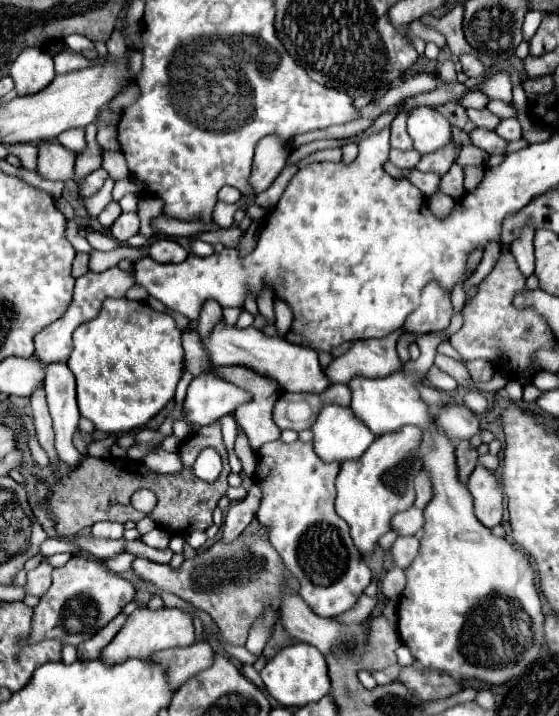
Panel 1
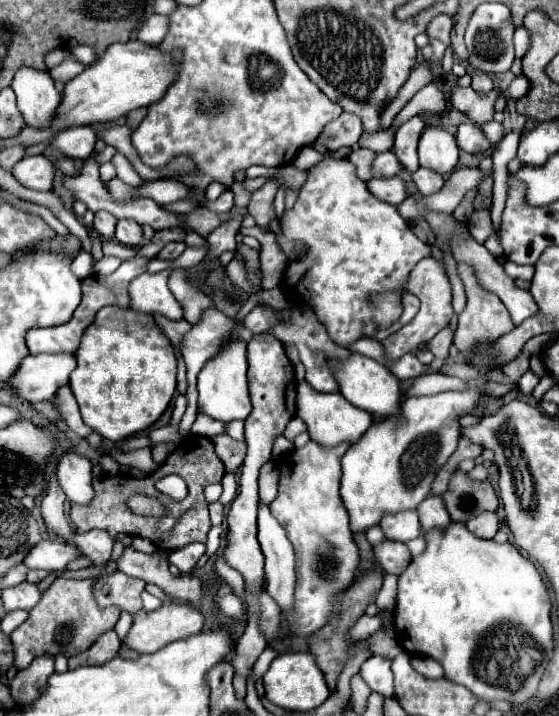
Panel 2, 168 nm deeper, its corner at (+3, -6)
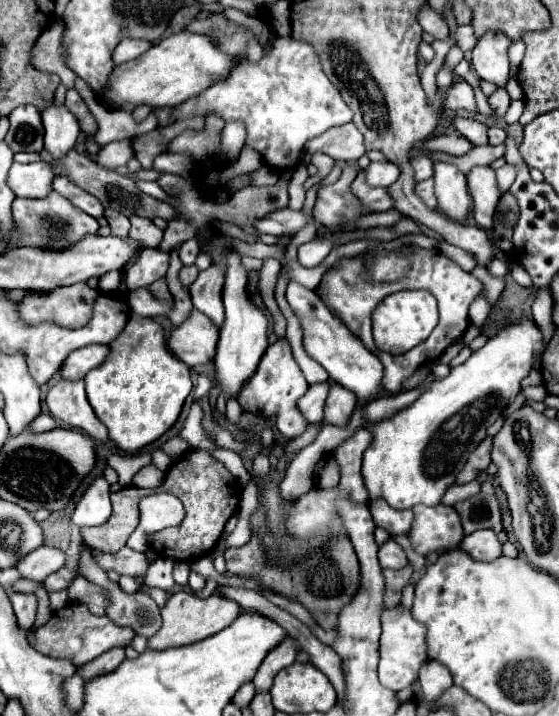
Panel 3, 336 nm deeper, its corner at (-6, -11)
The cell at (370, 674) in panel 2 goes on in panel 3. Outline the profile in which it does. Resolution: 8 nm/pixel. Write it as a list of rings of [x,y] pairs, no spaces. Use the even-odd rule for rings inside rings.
[[[402,605],[384,611],[382,613],[382,637],[380,637],[380,665],[378,665],[378,677],[380,683],[392,691],[402,691],[410,687],[410,683],[418,677],[418,669],[422,665],[422,653],[424,661],[426,657],[426,641],[424,641],[424,627],[412,619],[410,611],[402,609]]]

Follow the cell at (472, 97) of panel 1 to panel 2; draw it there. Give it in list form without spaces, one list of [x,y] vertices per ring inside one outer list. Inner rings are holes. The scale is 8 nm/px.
[[[523,74],[516,76],[507,91],[501,93],[497,98],[495,102],[495,111],[503,111],[509,99],[519,99],[525,96],[529,89],[528,79]]]

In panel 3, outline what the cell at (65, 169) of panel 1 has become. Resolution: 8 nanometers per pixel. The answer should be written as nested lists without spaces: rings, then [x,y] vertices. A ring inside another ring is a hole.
[[[14,163],[8,173],[8,185],[16,193],[16,197],[30,197],[40,199],[52,191],[54,173],[48,163]]]

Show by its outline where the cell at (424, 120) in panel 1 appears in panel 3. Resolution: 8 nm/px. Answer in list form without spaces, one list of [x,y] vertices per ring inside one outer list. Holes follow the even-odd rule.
[[[440,161],[434,163],[434,181],[436,181],[438,211],[442,211],[454,221],[466,219],[466,215],[470,215],[472,209],[466,175],[454,163]]]

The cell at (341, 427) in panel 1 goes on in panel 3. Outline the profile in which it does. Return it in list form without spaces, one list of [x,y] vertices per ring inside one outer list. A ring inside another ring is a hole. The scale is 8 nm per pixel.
[[[330,383],[330,395],[324,405],[324,423],[334,427],[346,427],[350,423],[352,411],[356,407],[356,395],[338,387],[338,383]]]

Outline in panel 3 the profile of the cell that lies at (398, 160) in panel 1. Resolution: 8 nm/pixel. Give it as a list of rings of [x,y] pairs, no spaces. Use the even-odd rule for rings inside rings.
[[[376,161],[376,163],[370,163],[364,173],[366,173],[366,181],[370,185],[374,185],[374,187],[390,187],[398,179],[400,169],[390,161]]]

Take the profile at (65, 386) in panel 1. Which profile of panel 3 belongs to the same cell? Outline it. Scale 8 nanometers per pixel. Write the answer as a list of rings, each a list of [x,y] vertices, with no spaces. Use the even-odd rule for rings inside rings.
[[[102,475],[96,477],[76,503],[72,511],[72,523],[78,527],[94,527],[106,523],[106,519],[112,513],[108,495],[110,495],[108,481]]]

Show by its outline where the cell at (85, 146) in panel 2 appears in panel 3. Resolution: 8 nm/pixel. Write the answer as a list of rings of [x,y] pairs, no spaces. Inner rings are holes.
[[[78,79],[74,89],[82,95],[82,99],[86,101],[90,113],[96,117],[96,121],[100,125],[98,133],[92,137],[100,147],[104,147],[110,141],[132,139],[132,137],[148,133],[158,126],[157,119],[152,112],[142,123],[136,124],[126,111],[110,111],[110,109],[106,109],[98,101],[98,97],[92,93],[92,89],[86,85],[86,81],[82,81],[82,79]]]

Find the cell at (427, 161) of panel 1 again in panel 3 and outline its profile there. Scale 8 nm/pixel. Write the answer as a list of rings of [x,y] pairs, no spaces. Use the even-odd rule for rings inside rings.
[[[432,179],[420,181],[420,183],[416,185],[416,191],[418,191],[418,195],[426,201],[426,205],[428,205],[430,209],[436,209],[438,199],[436,199],[436,195],[434,195],[434,181],[432,181]]]

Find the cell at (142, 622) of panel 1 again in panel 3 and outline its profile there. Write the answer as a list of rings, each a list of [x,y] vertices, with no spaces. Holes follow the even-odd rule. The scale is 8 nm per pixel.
[[[178,591],[174,595],[170,595],[166,607],[162,609],[162,627],[158,629],[158,633],[154,637],[148,639],[148,649],[162,651],[162,649],[182,647],[182,645],[202,641],[202,639],[222,631],[224,627],[228,627],[238,615],[240,615],[240,605],[230,599],[224,599],[220,595],[210,595],[208,599],[200,599],[194,593]]]

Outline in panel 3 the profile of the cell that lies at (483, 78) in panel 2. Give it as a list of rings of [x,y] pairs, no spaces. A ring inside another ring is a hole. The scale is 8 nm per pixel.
[[[496,89],[496,91],[488,97],[488,103],[490,103],[490,107],[496,111],[498,117],[504,117],[504,113],[506,113],[506,109],[508,109],[508,105],[510,105],[510,97],[508,97],[506,89]]]

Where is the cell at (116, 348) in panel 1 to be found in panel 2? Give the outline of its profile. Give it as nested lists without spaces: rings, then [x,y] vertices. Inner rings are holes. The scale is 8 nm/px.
[[[105,306],[103,310],[99,310],[95,322],[85,330],[83,338],[81,338],[81,346],[77,350],[77,368],[71,372],[71,390],[79,402],[79,410],[81,410],[81,416],[83,416],[83,422],[93,428],[95,432],[99,432],[103,438],[111,440],[111,442],[121,442],[145,428],[149,428],[163,412],[165,408],[169,406],[173,394],[175,394],[175,388],[177,388],[177,360],[175,360],[175,354],[173,354],[173,348],[167,340],[167,336],[163,334],[163,330],[155,324],[153,316],[151,314],[141,314],[141,312],[135,312],[131,308],[119,308],[119,306]]]

